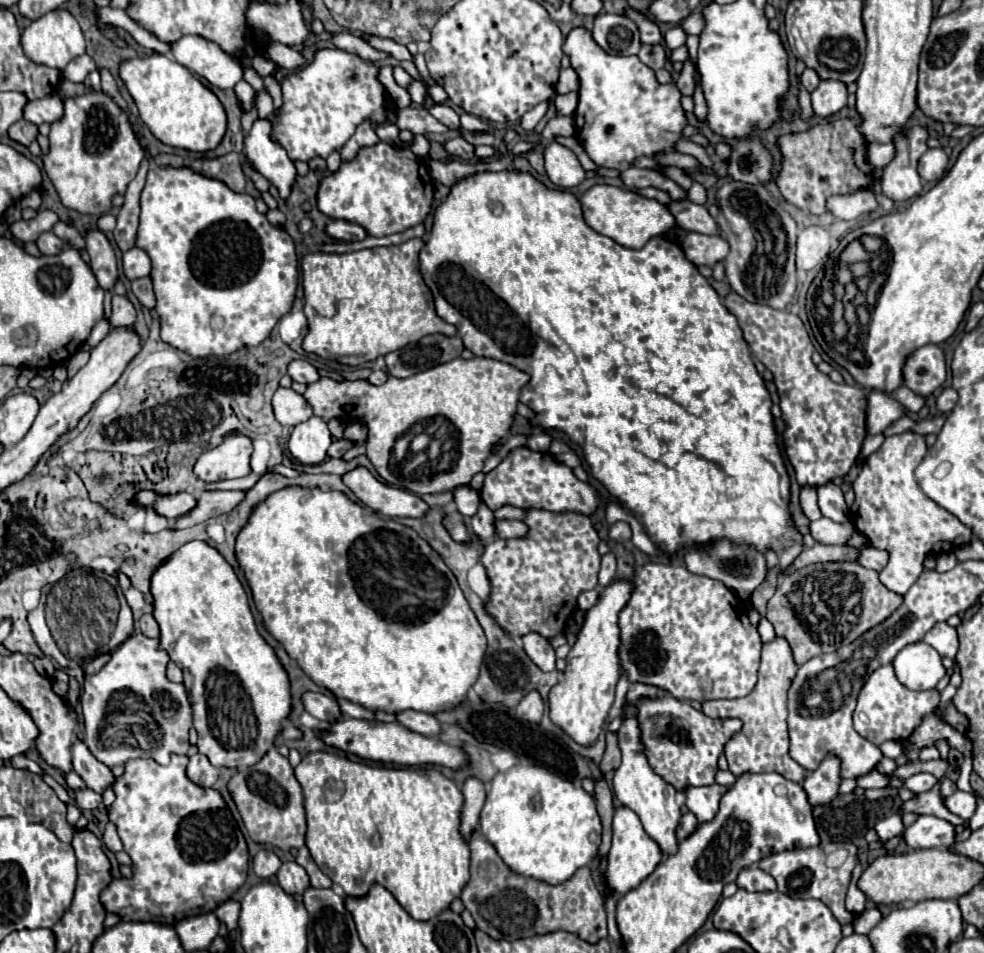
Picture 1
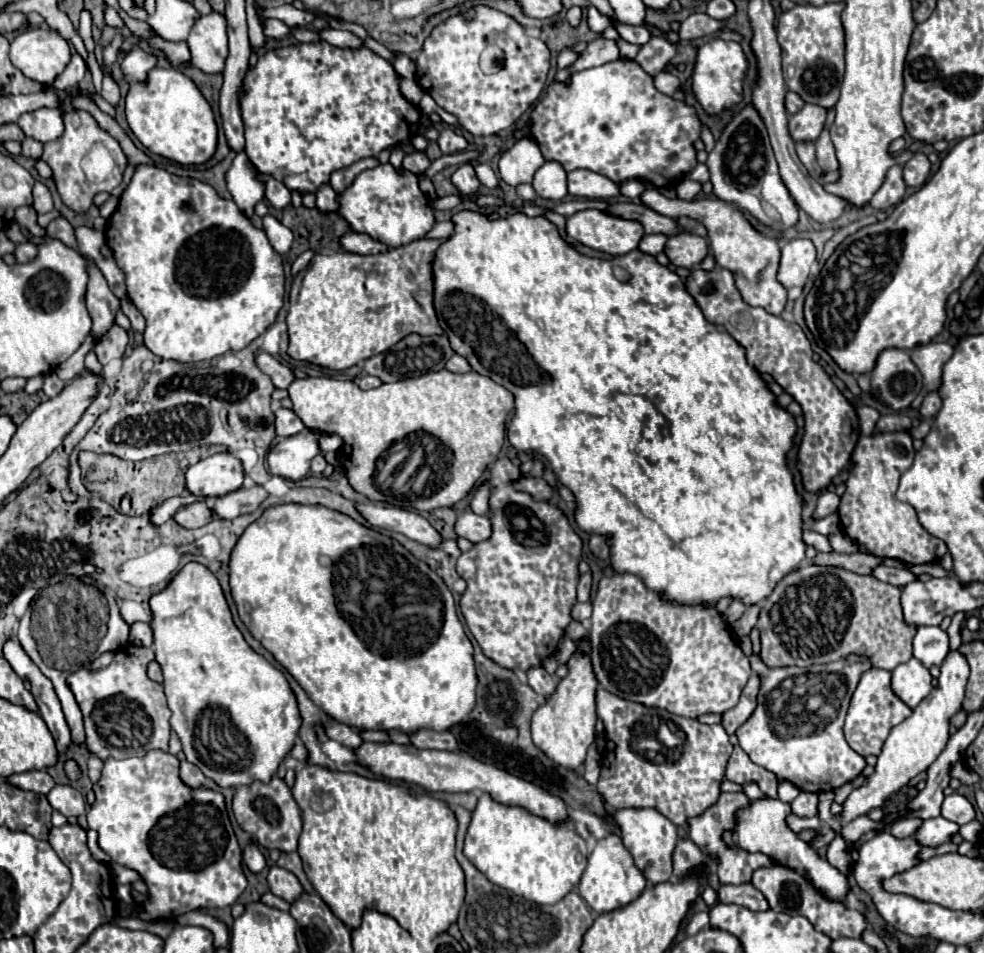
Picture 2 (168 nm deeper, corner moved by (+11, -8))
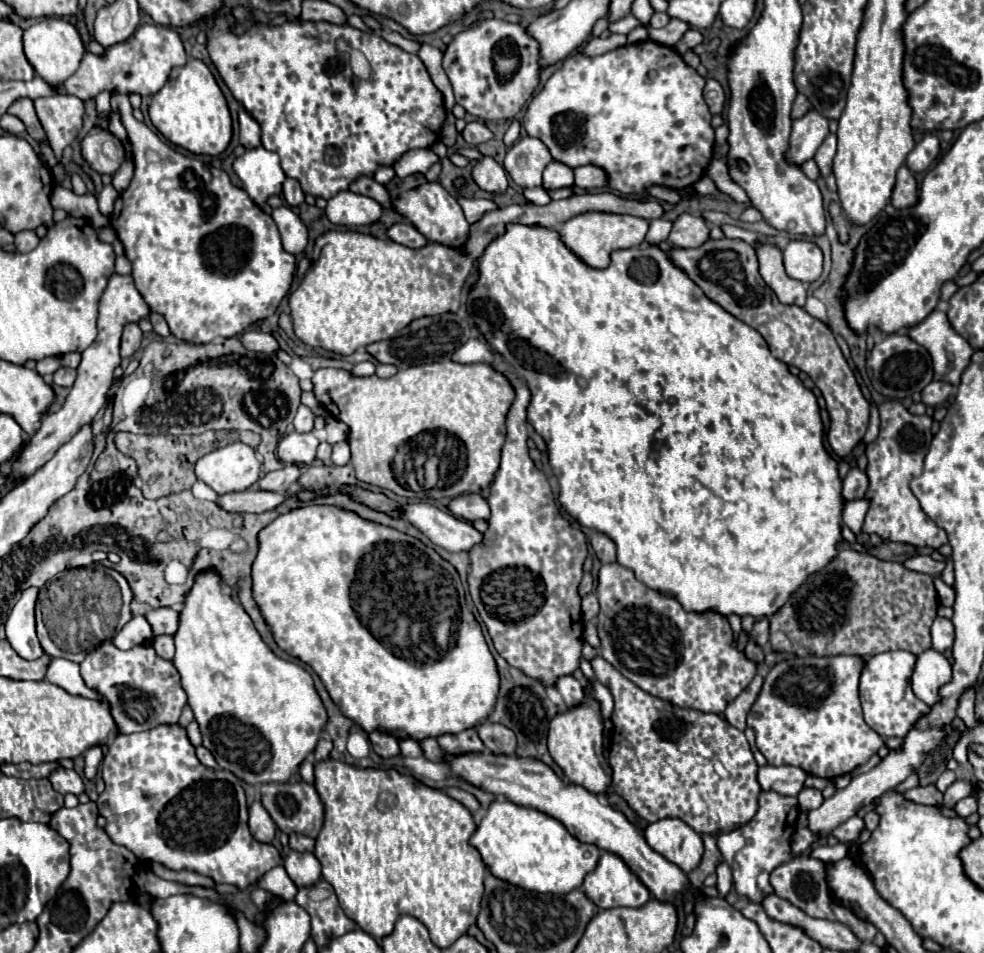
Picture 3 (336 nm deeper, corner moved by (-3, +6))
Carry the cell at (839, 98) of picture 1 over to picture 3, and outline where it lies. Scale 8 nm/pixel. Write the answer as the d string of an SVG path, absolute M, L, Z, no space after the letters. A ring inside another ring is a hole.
M810 109L802 119L794 119L788 159L796 165L802 165L804 161L812 159L820 143L830 133L828 123L830 121L816 109Z

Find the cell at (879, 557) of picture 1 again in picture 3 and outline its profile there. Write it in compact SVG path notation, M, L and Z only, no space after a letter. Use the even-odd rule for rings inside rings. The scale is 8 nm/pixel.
M916 555L916 557L908 557L908 561L904 561L902 563L906 569L910 569L910 571L918 571L918 573L926 573L926 575L932 575L932 577L936 577L936 575L940 575L942 571L944 571L944 563L940 563L940 561L934 561L932 557L928 557L928 555Z

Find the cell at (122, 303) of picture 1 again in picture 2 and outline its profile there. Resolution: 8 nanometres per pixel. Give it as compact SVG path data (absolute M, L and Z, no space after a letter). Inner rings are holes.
M112 325L112 329L102 337L102 341L94 347L94 353L98 357L98 361L102 365L106 365L110 359L116 359L116 357L124 357L124 351L126 351L126 345L128 345L128 333L118 327L118 325Z

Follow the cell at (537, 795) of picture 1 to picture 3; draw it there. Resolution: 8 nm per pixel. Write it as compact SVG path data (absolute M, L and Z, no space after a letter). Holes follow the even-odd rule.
M508 799L490 803L484 819L470 837L470 845L480 851L482 861L492 875L540 893L568 893L582 887L584 877L596 869L600 857L596 845L580 843L554 817L532 807L516 805Z

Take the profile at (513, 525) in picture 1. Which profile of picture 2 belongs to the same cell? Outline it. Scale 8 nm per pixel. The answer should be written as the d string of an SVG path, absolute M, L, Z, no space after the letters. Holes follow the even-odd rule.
M464 511L462 515L458 515L454 531L458 537L464 537L472 543L480 543L482 539L490 537L490 519L484 515L476 515L472 511Z

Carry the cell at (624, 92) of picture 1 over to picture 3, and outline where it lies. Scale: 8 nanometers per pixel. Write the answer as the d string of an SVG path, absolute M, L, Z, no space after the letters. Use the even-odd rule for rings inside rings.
M650 39L634 43L634 45L624 45L620 49L608 51L608 53L598 55L598 57L584 57L582 53L574 53L574 55L570 55L562 61L562 67L558 71L554 71L554 75L546 81L542 91L538 95L534 95L534 99L528 105L528 111L524 115L522 125L524 125L524 129L530 137L538 137L548 145L548 149L550 149L550 153L556 161L562 161L570 167L580 167L580 165L586 165L586 163L594 163L594 165L602 167L610 177L610 187L624 193L624 195L642 193L648 185L664 185L664 187L670 187L670 189L684 189L684 187L694 185L706 173L706 169L712 161L714 129L710 125L712 115L710 115L708 105L704 101L704 95L702 95L704 85L706 85L706 79L700 77L692 67L688 67L674 47L666 47L666 45L654 43Z

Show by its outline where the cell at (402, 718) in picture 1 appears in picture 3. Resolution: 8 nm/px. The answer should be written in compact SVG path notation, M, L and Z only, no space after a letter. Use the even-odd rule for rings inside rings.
M472 727L472 729L464 729L460 733L454 733L454 735L444 735L444 737L438 737L438 745L446 751L446 753L452 753L452 755L458 755L458 753L468 753L468 751L484 751L484 743L480 741L478 737L478 729Z

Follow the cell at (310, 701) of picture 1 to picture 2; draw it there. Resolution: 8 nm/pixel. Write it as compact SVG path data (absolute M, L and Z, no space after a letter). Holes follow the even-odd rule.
M334 723L330 727L326 727L326 733L330 739L342 743L348 749L358 749L362 745L362 737L358 731L354 731L352 727L344 725L344 723Z

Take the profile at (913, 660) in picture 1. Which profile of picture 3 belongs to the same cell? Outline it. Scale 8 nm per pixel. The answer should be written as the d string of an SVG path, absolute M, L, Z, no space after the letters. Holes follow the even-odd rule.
M926 649L916 657L914 673L912 673L912 689L918 699L926 705L934 705L938 701L938 687L948 683L952 677L952 665L946 657L934 649Z

